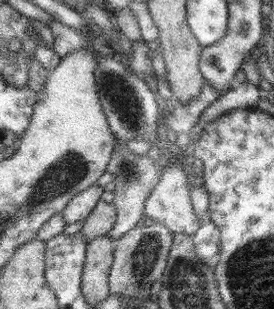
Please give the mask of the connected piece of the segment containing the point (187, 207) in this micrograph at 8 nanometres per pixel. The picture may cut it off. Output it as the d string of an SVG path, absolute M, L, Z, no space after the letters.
M173 159L173 163L172 167L168 167L165 163L158 183L155 185L155 188L152 188L151 194L146 198L145 217L153 218L175 234L193 235L199 228L200 219L197 218L195 211L193 211L193 205L189 196L190 183L192 183L191 177L182 159Z

